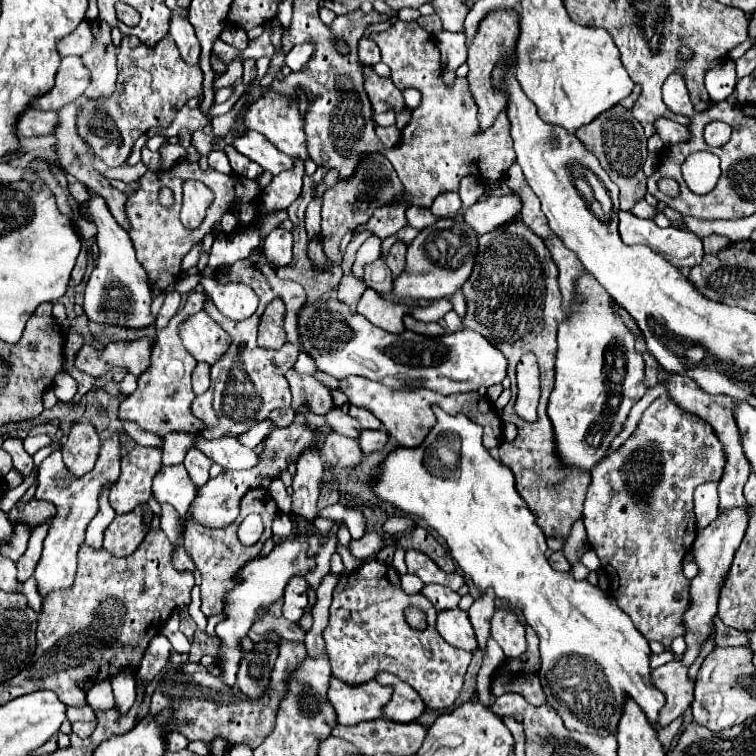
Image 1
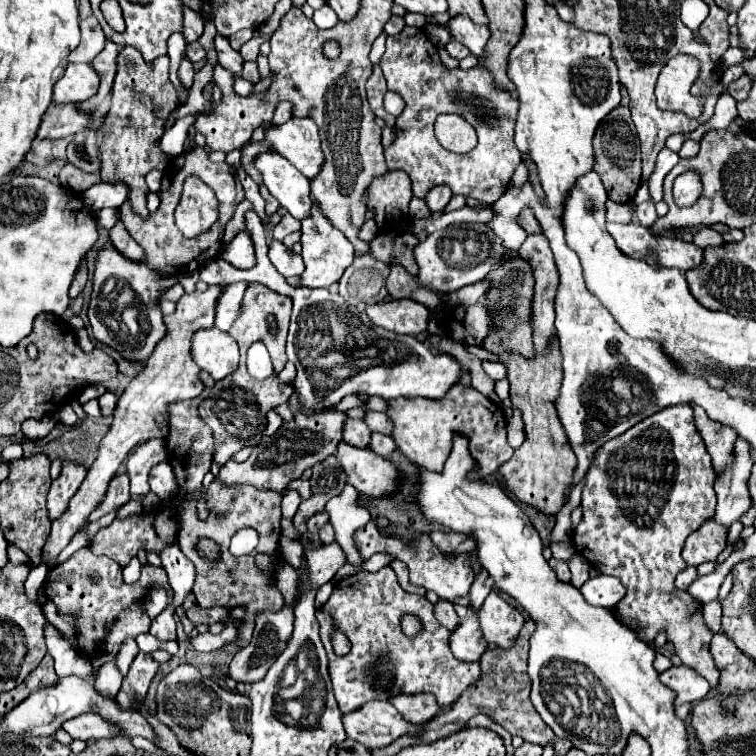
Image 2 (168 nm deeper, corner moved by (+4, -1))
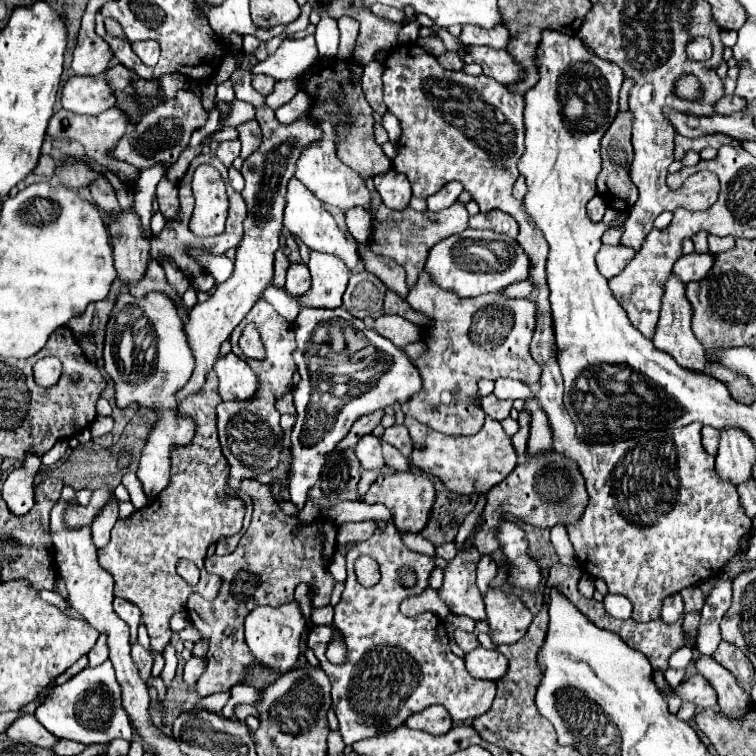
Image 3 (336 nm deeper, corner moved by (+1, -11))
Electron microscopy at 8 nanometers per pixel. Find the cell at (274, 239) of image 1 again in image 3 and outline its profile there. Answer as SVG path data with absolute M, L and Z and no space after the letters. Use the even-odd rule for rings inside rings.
M302 262L290 264L288 274L286 274L286 292L292 296L300 296L302 292L308 290L310 276L308 276L308 266Z

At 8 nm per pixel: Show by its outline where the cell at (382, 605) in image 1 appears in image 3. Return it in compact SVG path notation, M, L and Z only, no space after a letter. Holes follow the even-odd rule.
M388 524L386 530L376 530L376 536L356 544L346 554L346 562L346 588L334 606L332 626L314 626L308 634L308 646L332 680L332 708L338 716L344 744L350 746L356 740L376 736L376 732L392 730L404 724L406 716L432 704L442 704L454 722L484 714L496 696L496 684L492 680L476 680L468 674L464 660L450 650L444 622L438 616L426 612L418 618L408 618L398 610L404 598L416 596L428 586L428 576L434 568L432 558L408 550L396 528ZM362 554L374 558L380 568L380 580L370 588L362 586L354 572L354 562ZM402 568L410 568L416 574L414 586L400 584ZM334 628L342 632L348 646L348 660L342 666L334 666L326 658L326 644Z

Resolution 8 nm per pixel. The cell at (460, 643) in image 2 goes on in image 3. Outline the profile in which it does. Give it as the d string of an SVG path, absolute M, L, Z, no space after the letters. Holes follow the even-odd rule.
M482 646L468 652L464 656L464 662L466 662L466 668L468 668L470 676L484 678L484 680L494 680L494 682L500 676L504 676L504 672L508 668L508 660L498 650L486 650Z

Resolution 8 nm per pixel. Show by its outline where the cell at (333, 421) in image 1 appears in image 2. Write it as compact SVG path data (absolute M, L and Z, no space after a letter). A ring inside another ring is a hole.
M349 418L343 430L343 440L355 448L369 448L369 438L371 430L365 426L363 420L353 420Z

